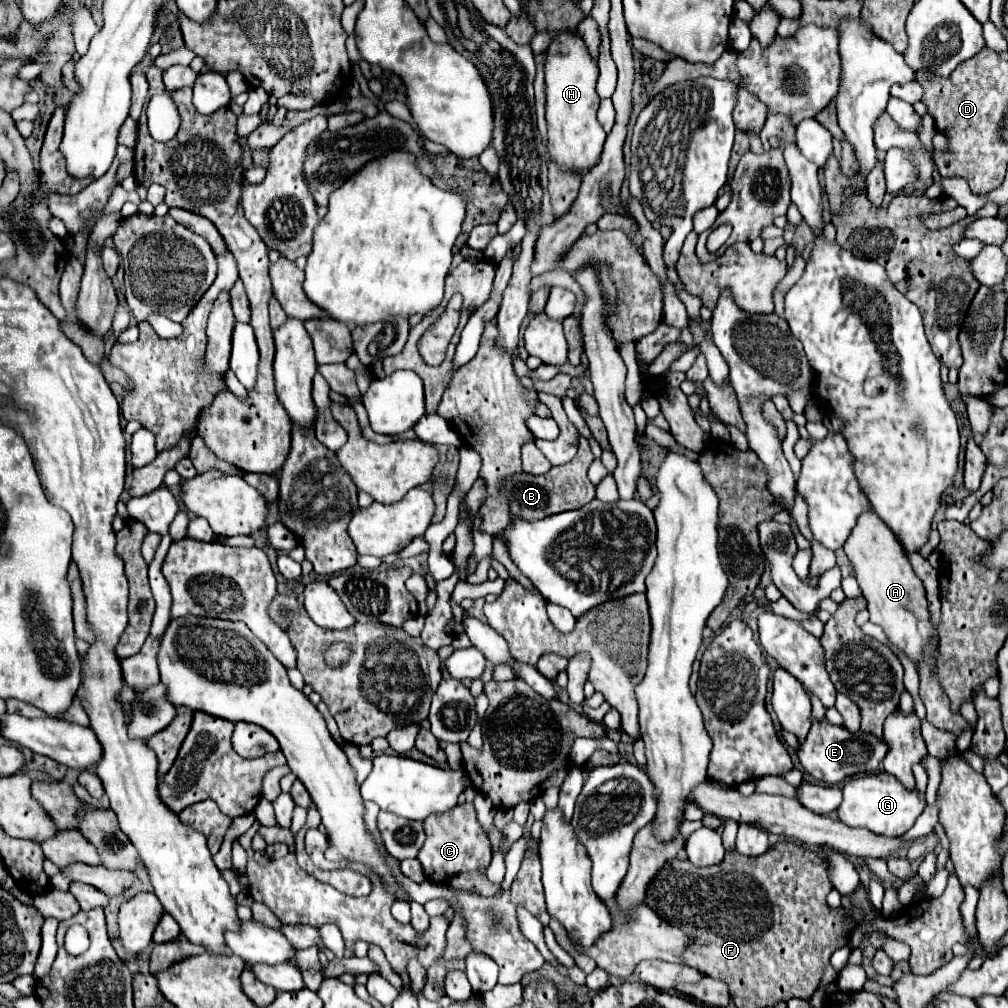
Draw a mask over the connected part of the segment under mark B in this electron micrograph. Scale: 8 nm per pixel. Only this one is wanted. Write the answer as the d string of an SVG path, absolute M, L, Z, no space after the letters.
M581 437L579 451L569 463L551 467L551 471L543 475L525 475L525 471L521 471L519 475L511 475L511 479L503 479L499 493L509 499L509 513L519 515L519 519L527 521L539 521L555 513L579 509L595 497L595 485L587 479L587 469L593 463L593 459L595 457L589 449L589 441Z

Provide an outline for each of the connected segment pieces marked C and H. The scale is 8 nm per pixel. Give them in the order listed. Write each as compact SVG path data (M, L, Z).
M473 803L457 805L457 807L453 807L453 811L449 811L445 815L427 817L425 835L427 835L427 841L425 841L423 849L419 851L417 859L423 865L425 877L433 883L443 885L445 881L449 881L455 875L479 871L491 863L491 843L489 843L487 835L483 833L481 825L477 823Z
M561 31L547 49L545 85L547 85L547 127L549 127L549 155L565 169L591 169L601 155L605 131L597 121L599 95L595 91L599 77L597 59L583 45L583 37L573 31Z

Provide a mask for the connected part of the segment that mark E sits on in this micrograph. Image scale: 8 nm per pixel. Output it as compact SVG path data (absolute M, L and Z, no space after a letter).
M813 719L811 731L805 741L801 741L799 747L799 761L807 769L809 775L813 775L819 781L825 781L829 785L837 785L845 779L849 779L855 773L871 773L877 771L877 763L883 761L887 755L887 743L885 739L877 739L875 735L867 735L863 731L849 733L845 727L831 725L827 721Z

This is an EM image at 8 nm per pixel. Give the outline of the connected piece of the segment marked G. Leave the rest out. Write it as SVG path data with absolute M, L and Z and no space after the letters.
M881 771L849 779L843 785L843 803L837 809L837 817L849 827L865 827L871 833L883 837L901 837L907 829L913 827L923 807L925 805L919 801L917 791L905 789L893 775Z

